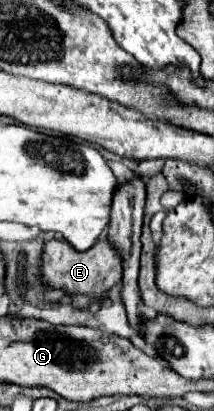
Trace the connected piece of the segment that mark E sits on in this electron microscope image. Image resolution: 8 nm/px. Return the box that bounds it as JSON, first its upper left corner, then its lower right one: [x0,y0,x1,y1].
[43,236,123,296]

